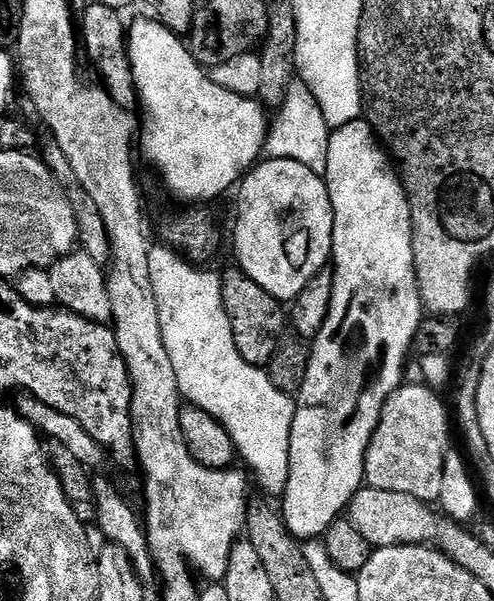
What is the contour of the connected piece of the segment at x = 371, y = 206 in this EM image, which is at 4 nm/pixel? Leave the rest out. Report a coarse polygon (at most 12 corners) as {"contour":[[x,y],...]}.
{"contour":[[331,130],[333,294],[309,346],[283,523],[326,535],[425,317],[407,190]]}

